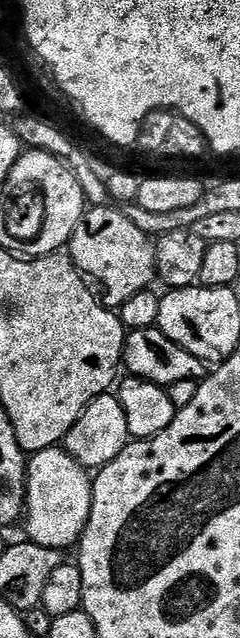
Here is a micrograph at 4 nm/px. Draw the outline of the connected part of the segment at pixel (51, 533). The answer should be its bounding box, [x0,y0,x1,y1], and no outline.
[25,446,93,549]

